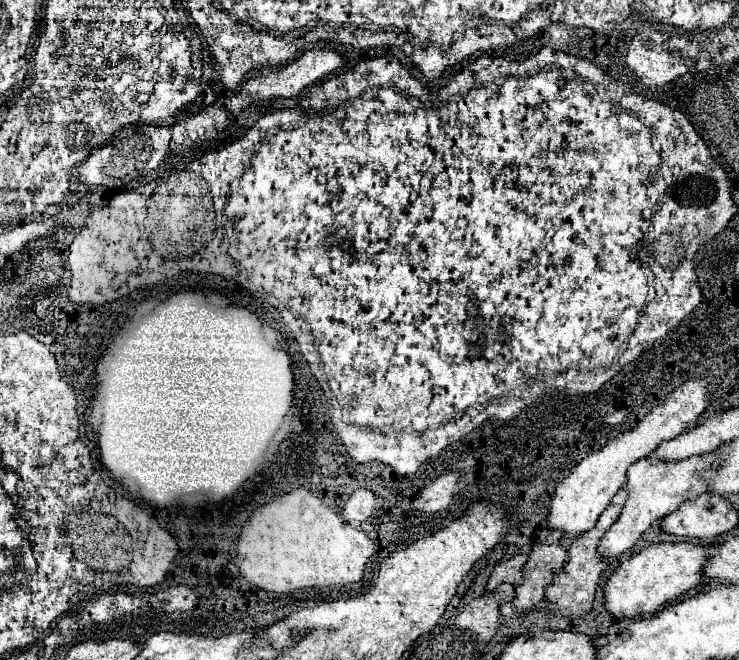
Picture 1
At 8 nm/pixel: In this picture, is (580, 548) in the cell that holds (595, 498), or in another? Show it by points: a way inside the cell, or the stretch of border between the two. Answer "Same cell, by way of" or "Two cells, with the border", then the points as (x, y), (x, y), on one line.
Two cells, with the border (568, 543), (583, 532), (594, 528), (601, 512), (609, 506)

